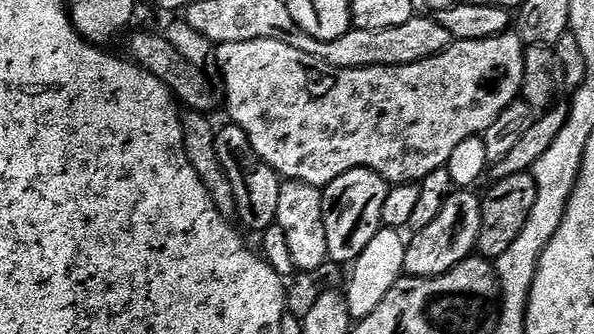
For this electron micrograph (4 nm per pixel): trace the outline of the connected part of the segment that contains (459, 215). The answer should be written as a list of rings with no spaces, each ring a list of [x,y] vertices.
[[[455,191],[441,207],[441,215],[408,240],[404,274],[409,277],[440,277],[476,252],[483,223],[483,202],[475,191]]]

